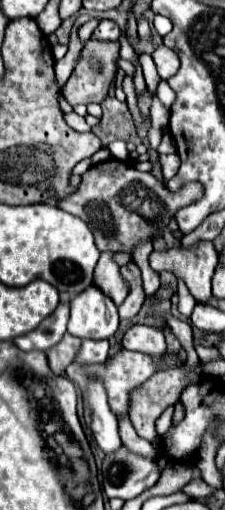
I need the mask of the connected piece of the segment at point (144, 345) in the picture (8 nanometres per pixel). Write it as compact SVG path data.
M133 325L127 329L123 337L123 347L131 351L143 351L149 353L151 357L163 357L167 345L165 345L165 335L163 329L159 327L149 327L149 325Z

